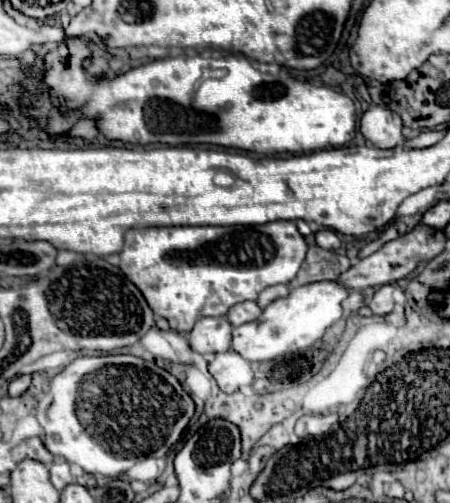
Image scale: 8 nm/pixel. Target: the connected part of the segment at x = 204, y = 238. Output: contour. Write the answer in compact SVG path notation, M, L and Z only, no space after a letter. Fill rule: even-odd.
M291 220L229 228L143 228L127 232L119 268L143 292L151 310L169 322L171 330L189 332L203 316L225 316L233 304L257 300L263 288L291 282L305 252L307 242ZM171 252L177 252L177 258L171 258Z

